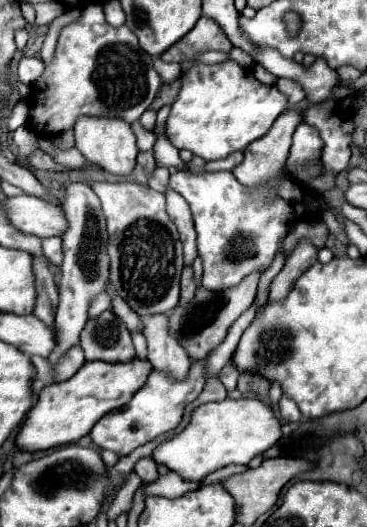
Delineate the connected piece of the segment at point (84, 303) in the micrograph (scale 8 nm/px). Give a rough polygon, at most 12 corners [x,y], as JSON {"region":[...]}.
{"region":[[66,185],[56,361],[78,345],[108,281],[100,199]]}

